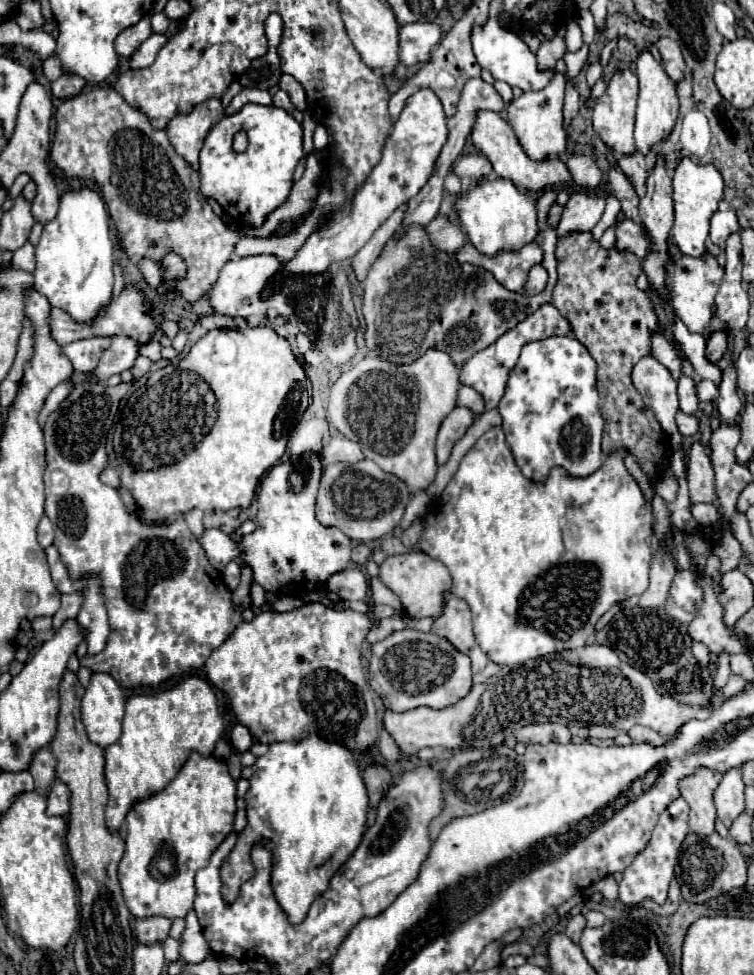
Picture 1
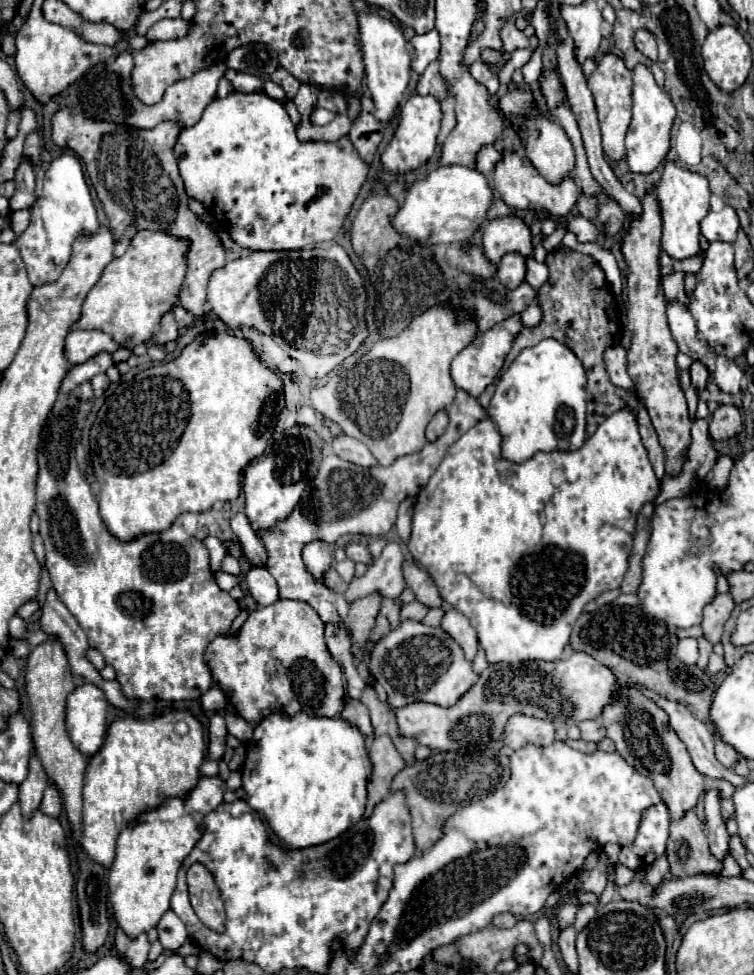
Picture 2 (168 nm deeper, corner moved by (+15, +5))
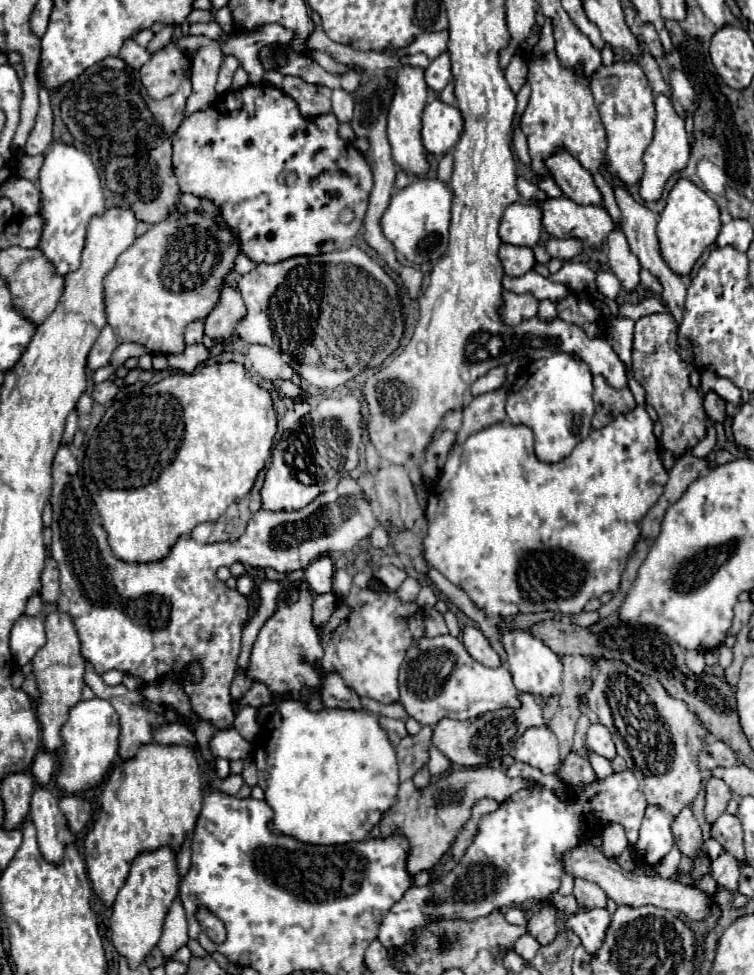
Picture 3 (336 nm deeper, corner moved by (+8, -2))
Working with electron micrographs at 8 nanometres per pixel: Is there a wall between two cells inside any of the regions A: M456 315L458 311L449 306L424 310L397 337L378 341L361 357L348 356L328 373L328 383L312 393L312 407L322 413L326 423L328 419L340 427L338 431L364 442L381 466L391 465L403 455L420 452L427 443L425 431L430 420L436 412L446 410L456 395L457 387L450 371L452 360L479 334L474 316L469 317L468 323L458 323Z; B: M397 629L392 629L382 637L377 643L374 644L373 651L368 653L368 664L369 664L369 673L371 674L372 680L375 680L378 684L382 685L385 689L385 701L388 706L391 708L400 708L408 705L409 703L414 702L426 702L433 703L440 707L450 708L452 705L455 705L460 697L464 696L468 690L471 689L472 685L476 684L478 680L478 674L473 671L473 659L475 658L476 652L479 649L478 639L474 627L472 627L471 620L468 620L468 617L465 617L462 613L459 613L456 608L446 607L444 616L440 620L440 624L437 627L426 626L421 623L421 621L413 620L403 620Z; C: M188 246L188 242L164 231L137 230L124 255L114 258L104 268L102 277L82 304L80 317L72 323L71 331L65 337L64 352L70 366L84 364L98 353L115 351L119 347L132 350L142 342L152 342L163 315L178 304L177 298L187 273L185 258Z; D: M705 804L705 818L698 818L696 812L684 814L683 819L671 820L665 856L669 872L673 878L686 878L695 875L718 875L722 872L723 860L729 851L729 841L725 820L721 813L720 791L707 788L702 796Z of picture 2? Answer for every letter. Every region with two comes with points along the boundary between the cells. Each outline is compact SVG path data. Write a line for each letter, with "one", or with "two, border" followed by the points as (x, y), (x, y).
A: one
B: two, border (438, 626), (459, 646), (464, 657), (470, 662)
C: two, border (71, 330), (99, 329), (106, 332), (119, 346)
D: two, border (703, 819), (708, 848), (718, 859), (722, 860)

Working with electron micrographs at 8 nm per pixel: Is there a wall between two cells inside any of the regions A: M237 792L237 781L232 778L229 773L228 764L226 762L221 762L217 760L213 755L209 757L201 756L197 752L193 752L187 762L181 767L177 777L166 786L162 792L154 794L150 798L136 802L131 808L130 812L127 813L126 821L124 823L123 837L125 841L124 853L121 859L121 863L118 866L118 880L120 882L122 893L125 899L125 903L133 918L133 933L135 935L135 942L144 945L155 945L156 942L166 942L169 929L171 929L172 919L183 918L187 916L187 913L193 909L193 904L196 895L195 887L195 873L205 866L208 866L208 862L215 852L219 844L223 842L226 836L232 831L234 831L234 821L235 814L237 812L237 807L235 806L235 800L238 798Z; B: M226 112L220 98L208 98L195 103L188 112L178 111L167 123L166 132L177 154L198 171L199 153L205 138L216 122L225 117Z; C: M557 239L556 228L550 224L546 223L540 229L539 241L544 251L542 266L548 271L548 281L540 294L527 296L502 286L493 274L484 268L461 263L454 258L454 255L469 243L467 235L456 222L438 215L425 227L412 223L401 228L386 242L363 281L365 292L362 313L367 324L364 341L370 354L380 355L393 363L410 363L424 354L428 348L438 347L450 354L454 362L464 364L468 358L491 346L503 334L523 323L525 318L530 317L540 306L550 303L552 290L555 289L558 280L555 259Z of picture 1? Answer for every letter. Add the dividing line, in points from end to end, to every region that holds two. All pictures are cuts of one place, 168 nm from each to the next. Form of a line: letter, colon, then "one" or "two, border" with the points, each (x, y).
A: two, border (171, 919), (152, 915), (133, 920)
B: one
C: two, border (424, 227), (430, 240), (441, 250), (453, 256)

